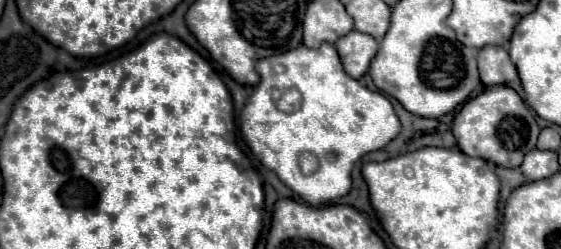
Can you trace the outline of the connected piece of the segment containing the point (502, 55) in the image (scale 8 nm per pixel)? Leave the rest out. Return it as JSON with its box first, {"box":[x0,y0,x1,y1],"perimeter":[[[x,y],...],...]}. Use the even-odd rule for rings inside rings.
{"box":[477,46,517,86],"perimeter":[[[485,46],[477,54],[479,76],[485,86],[499,86],[517,80],[517,70],[503,46]]]}

